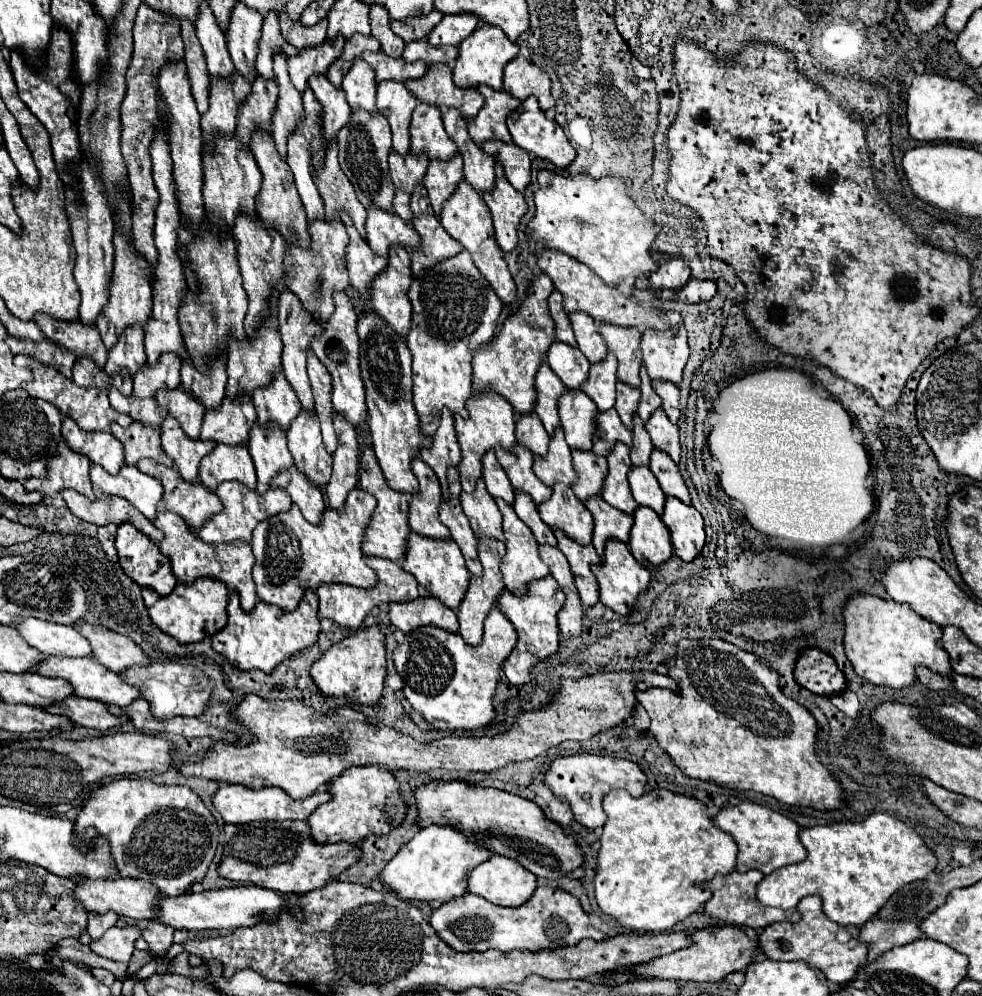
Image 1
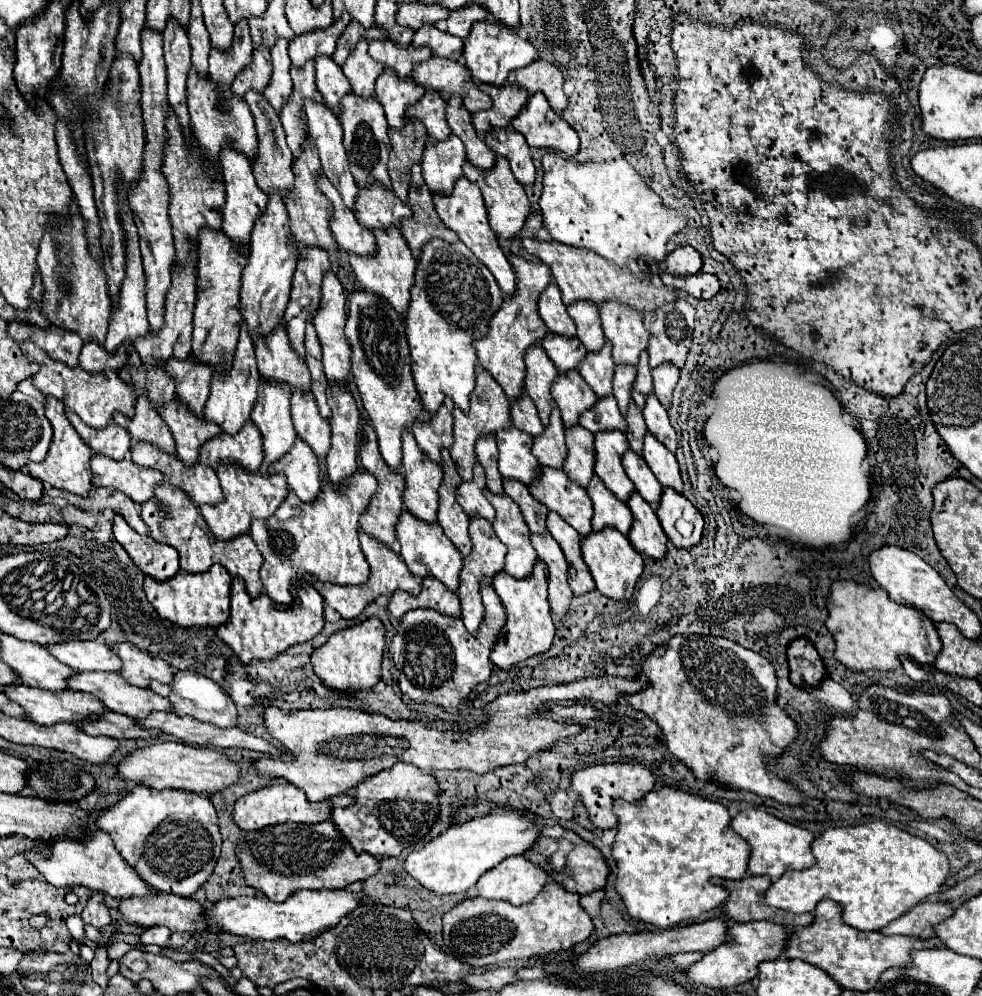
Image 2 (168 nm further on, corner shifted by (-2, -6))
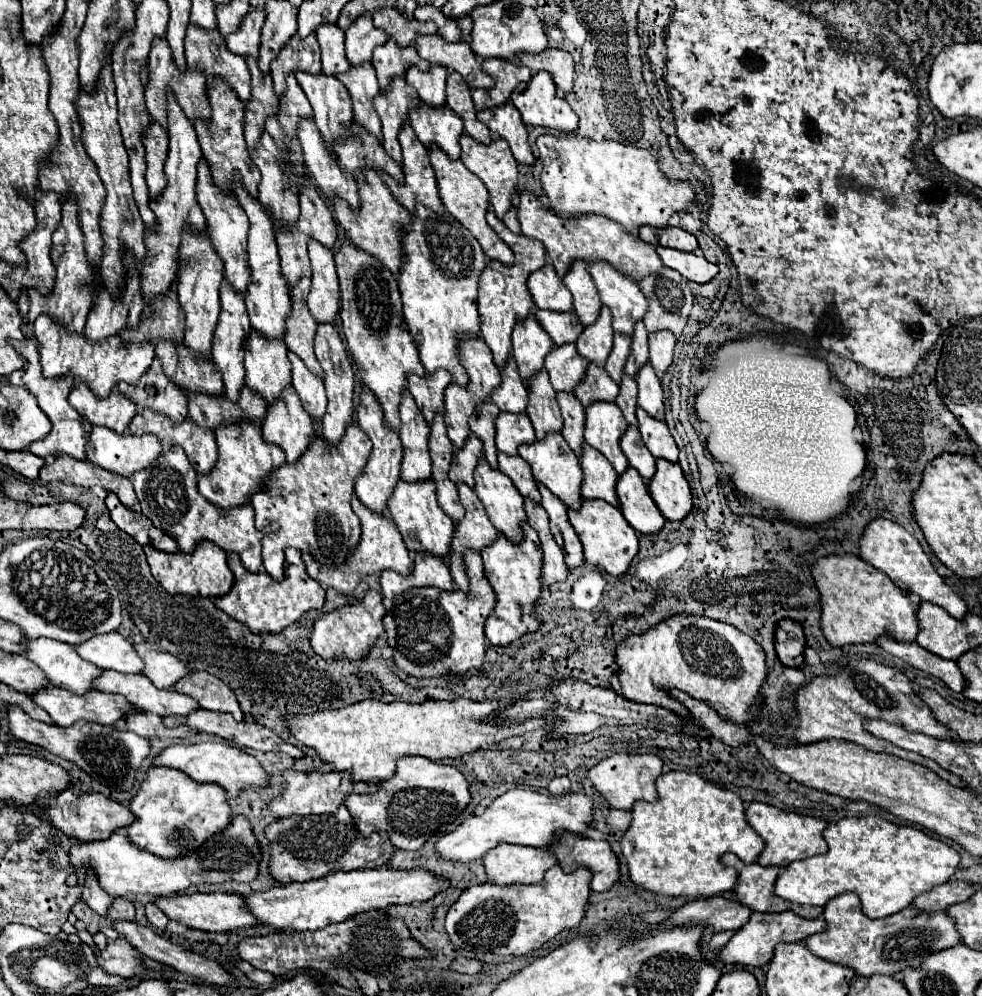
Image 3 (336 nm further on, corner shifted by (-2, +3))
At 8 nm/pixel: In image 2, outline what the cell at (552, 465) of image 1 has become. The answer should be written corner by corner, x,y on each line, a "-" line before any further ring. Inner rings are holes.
552,402
552,414
550,414
550,424
544,428
540,436
534,438
532,454
538,458
542,466
552,466
552,468
562,468
566,460
566,444
564,444
564,424
560,418
560,412
556,404

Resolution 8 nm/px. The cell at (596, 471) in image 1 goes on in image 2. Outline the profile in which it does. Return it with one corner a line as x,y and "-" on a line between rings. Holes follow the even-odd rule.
582,426
566,428
566,460
564,470
568,472
570,480
580,486
586,486
594,476
594,434
586,432

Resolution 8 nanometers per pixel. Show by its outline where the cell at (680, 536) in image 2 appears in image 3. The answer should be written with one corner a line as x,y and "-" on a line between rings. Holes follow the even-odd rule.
658,459
656,475
652,477
648,491
668,521
684,521
694,507
688,481
676,463

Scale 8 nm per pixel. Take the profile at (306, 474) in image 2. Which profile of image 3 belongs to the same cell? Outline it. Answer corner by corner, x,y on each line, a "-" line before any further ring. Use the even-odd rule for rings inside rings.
290,387
282,399
268,409
262,423
262,437
266,443
278,445
286,453
288,463
296,463
310,447
314,425
306,415
296,391

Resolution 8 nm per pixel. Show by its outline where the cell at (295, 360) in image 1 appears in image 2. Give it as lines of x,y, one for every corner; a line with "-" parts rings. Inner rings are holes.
310,246
306,248
306,254
298,258
284,318
290,342
300,356
304,356
304,324
306,318
314,314
314,308
318,308
320,284
326,270
330,270
330,258
324,248

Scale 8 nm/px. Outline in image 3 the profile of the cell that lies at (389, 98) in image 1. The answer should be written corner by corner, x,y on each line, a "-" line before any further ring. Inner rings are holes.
392,39
374,49
372,65
376,69
378,83
380,83
380,89
384,93
388,91
392,79
404,77
410,67
418,67
422,71
430,69
430,63
426,63
424,59
420,59
414,47
404,47
402,49

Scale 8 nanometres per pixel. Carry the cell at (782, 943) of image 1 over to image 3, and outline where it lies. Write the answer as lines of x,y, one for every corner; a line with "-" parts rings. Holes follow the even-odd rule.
842,893
824,905
826,929
822,933
806,937
802,943
826,961
852,967
856,975
894,975
906,967
918,967
926,955
960,943
960,935
954,927
954,919
946,913
920,913
914,907
906,907
896,915
884,919
868,919
858,905
858,895

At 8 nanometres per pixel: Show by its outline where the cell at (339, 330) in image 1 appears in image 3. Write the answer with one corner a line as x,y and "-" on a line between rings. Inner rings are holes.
310,241
308,253
312,261
312,287
306,301
308,309
318,323
334,325
340,311
340,285
334,255
318,241

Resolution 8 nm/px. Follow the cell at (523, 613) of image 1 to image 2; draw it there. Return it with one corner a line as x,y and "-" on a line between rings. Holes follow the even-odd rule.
536,560
534,564
534,572
522,580
512,578
510,574
506,574
504,570
498,572
492,578
492,586
498,592
504,608
506,608
506,624
500,630
500,636
492,648
490,660
492,664
496,664
498,668
512,668
514,664
546,652
552,644
556,626
550,618
550,604
548,604
548,582
546,582
546,564
542,560

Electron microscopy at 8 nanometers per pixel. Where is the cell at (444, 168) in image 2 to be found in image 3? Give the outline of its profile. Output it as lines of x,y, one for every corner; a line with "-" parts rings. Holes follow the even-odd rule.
420,105
410,111
410,125
426,149
436,145
448,155
448,159
460,159
460,137
464,133
464,125
454,111
448,107
432,109

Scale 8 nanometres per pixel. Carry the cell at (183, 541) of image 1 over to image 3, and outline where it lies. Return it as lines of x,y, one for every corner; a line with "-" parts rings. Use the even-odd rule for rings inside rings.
172,447
166,453
162,453
154,463
150,463
140,473
132,475
134,491
142,509
142,515
146,515
154,525
158,525
164,533
176,539
178,549
182,553
192,553
198,543
210,541
224,549
226,553
240,555
244,567
250,573
262,571
262,555
260,555
260,539
262,533
254,527
254,509
250,503
236,507
236,509
218,509
196,489
196,473
190,467
190,461
186,459
186,453
182,447

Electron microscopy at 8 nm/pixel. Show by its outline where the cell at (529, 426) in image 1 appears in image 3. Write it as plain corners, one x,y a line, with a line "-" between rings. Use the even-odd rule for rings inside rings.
510,357
506,367
500,371
502,373
502,383
498,389
492,391
492,401
500,407
500,411
508,413
524,413
526,403
528,403
528,391
518,375
516,361

